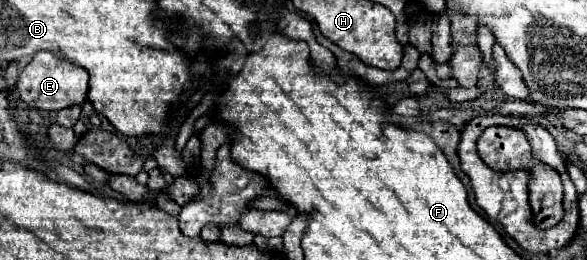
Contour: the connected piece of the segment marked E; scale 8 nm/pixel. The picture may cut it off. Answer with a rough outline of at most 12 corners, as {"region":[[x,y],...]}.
{"region":[[35,53],[17,81],[43,111],[87,101],[87,69]]}

